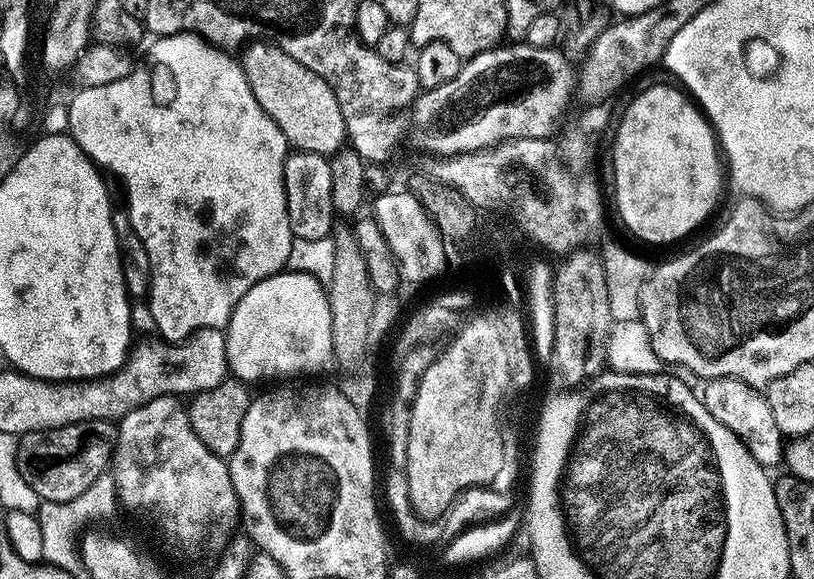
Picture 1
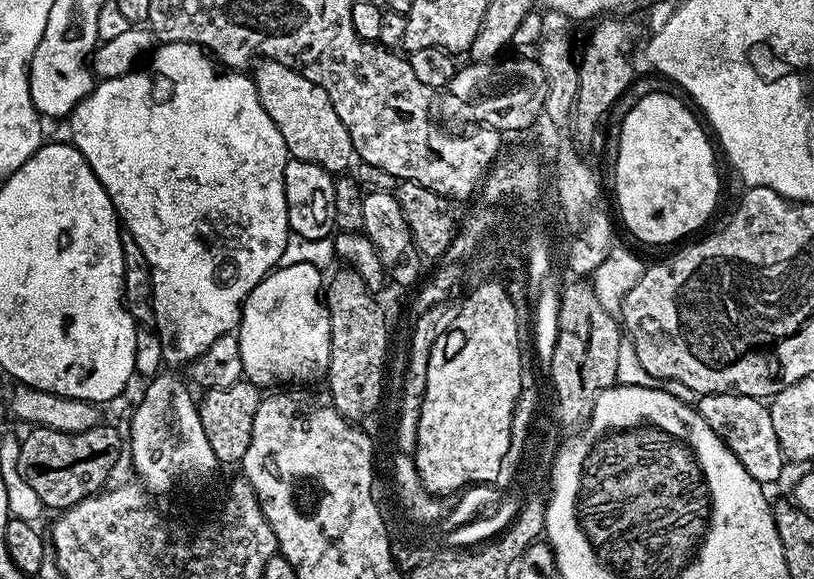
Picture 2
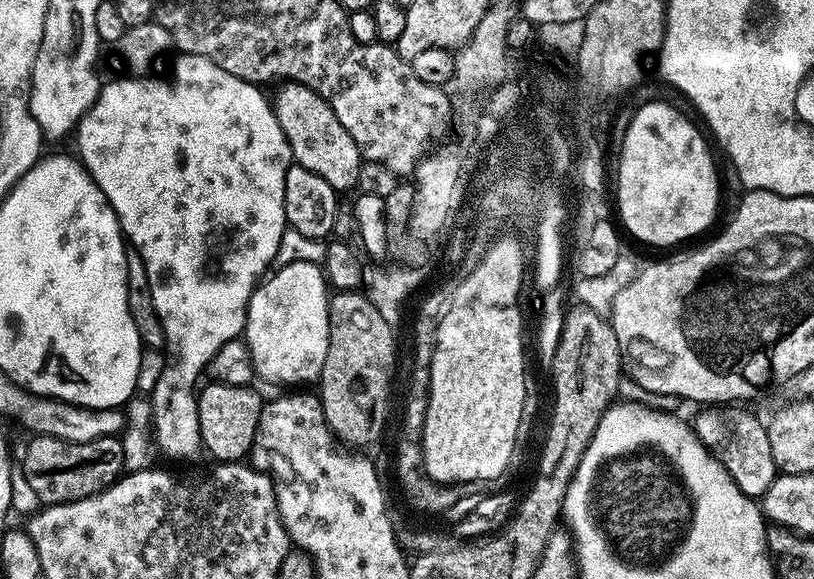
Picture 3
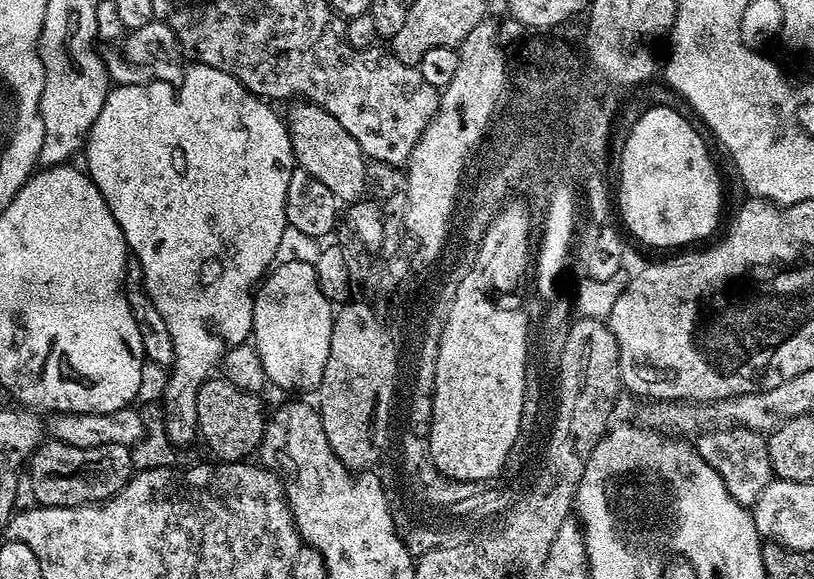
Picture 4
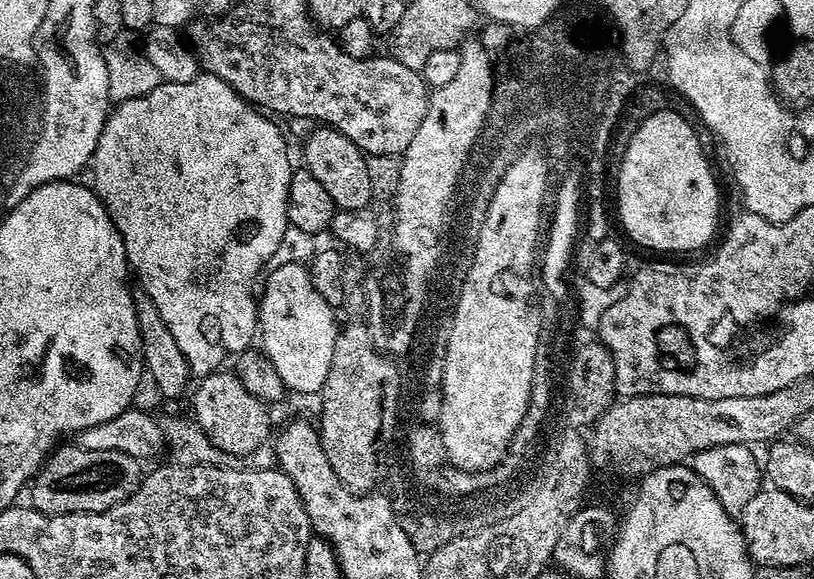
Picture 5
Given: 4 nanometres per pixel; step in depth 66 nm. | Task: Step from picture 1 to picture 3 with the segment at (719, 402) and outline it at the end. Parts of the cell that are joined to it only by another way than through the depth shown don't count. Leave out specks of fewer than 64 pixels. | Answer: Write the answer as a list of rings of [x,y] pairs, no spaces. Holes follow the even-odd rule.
[[[704,406],[699,409],[694,431],[708,447],[717,462],[734,478],[737,486],[753,498],[763,497],[765,490],[776,481],[778,469],[774,454],[770,454],[770,438],[765,421],[759,420],[744,406]]]

